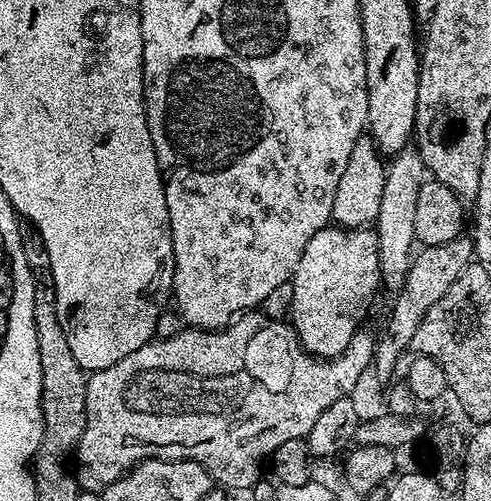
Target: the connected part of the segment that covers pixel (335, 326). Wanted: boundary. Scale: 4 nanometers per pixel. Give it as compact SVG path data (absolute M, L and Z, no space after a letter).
M330 225L319 229L299 265L293 270L293 319L291 326L297 332L297 340L308 354L318 359L334 359L341 355L351 337L355 337L373 298L377 287L382 286L379 269L379 241L376 230L350 229Z

